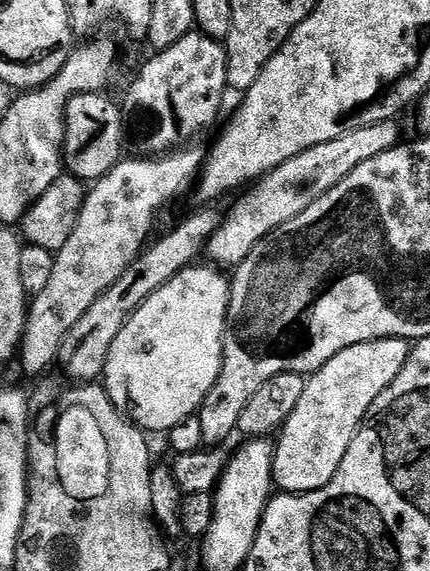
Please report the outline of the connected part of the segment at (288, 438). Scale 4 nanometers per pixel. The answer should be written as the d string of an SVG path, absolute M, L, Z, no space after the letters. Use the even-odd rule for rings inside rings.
M396 338L360 342L340 350L336 358L310 373L296 410L276 436L274 482L283 493L315 492L332 482L348 446L352 446L352 438L365 425L372 402L396 382L396 374L404 370L411 349L411 341Z

